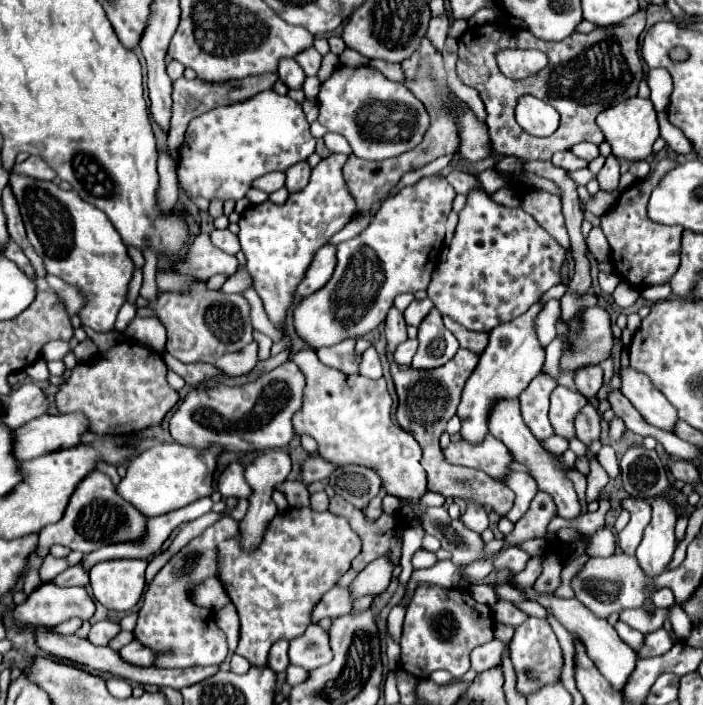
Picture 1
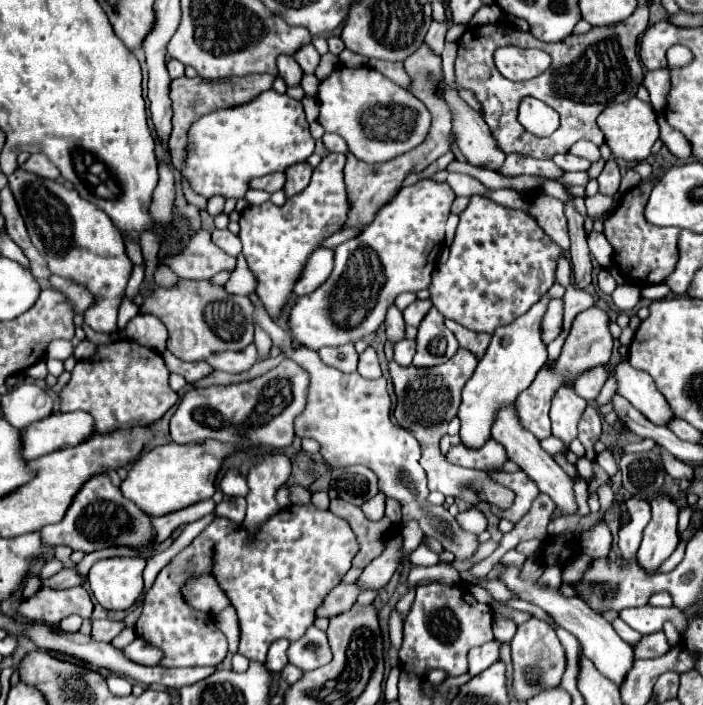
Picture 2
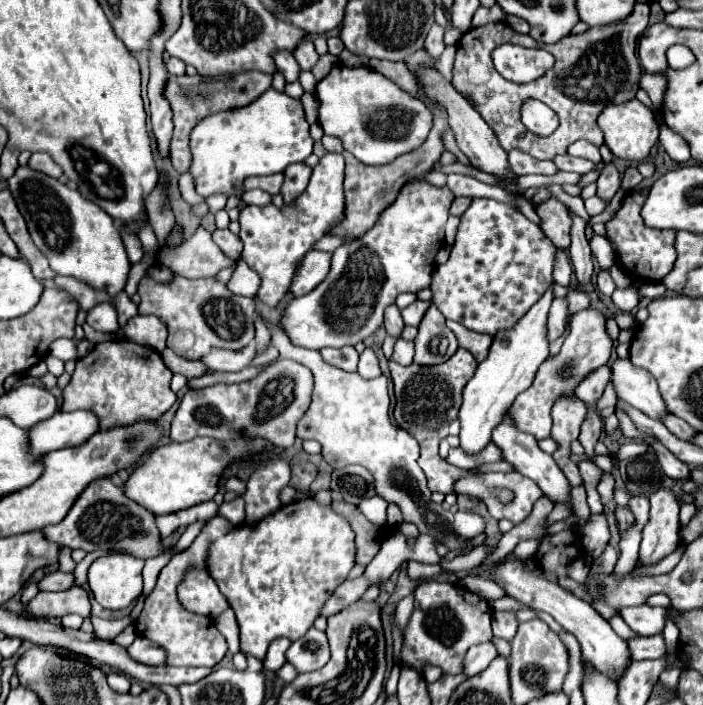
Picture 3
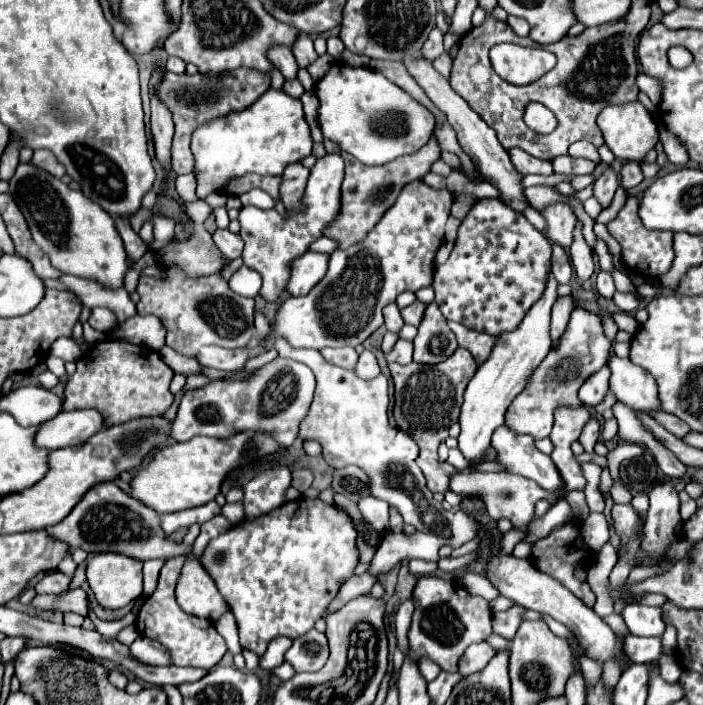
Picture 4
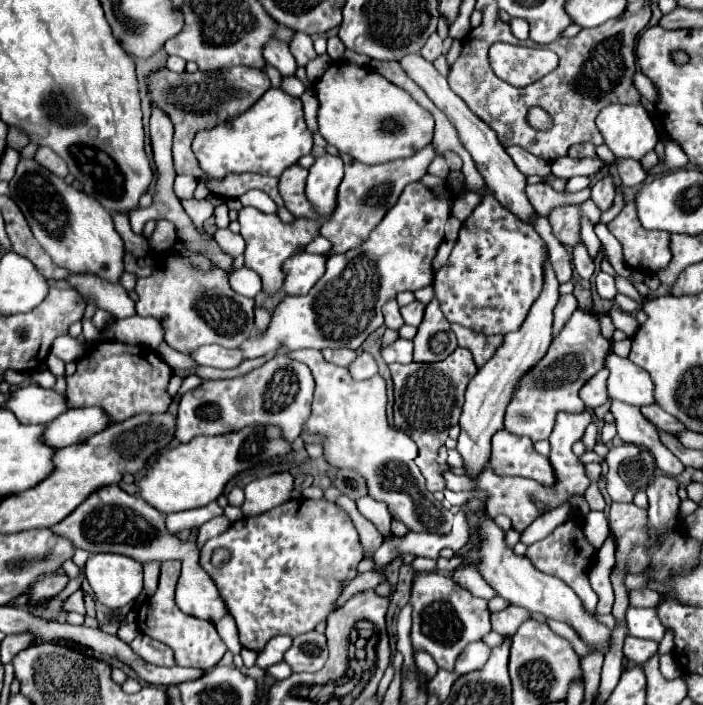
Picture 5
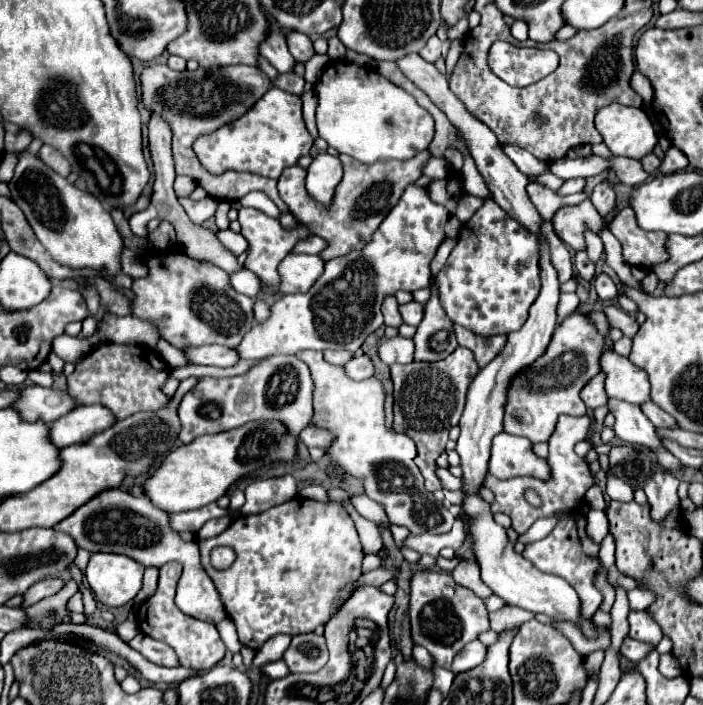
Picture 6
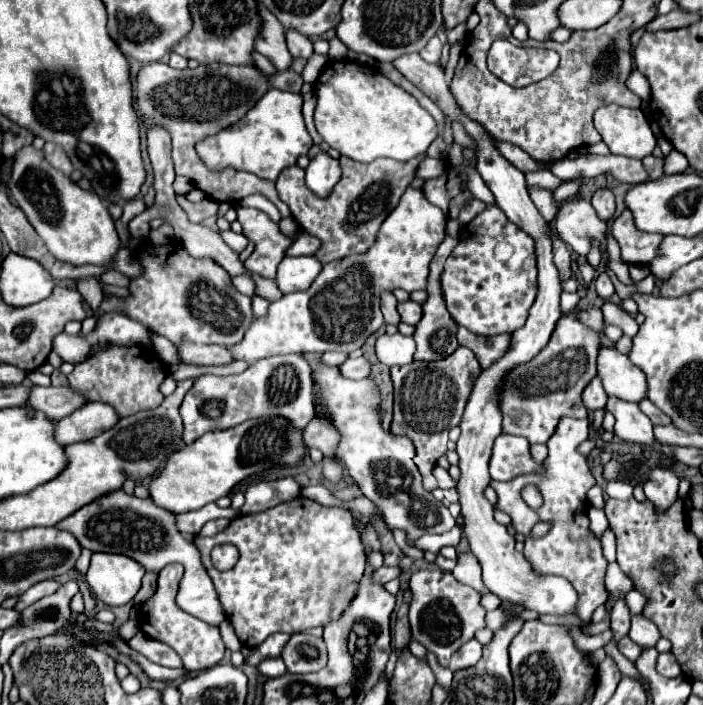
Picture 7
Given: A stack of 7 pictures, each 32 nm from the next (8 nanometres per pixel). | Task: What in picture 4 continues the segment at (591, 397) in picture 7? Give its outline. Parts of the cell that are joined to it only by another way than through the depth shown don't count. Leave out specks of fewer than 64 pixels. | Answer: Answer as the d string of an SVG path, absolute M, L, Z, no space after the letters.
M600 368L596 374L592 374L578 390L578 398L582 400L584 406L596 406L602 402L606 390L608 390L608 380L610 380L610 372L608 368Z

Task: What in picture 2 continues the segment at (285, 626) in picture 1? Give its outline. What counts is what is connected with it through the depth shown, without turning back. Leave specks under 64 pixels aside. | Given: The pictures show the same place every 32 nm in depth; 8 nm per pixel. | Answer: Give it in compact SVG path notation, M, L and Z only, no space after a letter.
M312 504L306 506L288 506L272 516L258 536L248 542L244 532L238 528L232 536L220 540L214 548L214 578L218 580L224 594L230 598L230 604L238 612L240 620L240 646L238 654L246 656L248 660L256 660L264 664L268 648L272 642L286 638L298 640L304 636L306 628L314 624L314 612L318 604L322 604L324 596L340 584L342 576L350 570L352 558L358 554L360 544L356 534L352 532L350 524L332 514L330 510L318 510Z

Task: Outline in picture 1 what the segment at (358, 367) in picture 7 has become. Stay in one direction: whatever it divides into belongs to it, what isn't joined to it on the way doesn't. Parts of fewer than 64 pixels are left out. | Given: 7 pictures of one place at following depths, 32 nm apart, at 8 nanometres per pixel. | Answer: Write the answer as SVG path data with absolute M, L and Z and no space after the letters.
M368 348L362 354L362 364L360 364L360 374L368 376L368 378L382 378L382 364L380 364L380 356L376 352L376 348Z

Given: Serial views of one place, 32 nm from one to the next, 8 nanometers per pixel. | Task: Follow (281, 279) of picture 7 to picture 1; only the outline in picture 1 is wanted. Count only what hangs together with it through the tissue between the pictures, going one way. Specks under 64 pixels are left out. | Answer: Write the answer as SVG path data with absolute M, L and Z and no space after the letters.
M324 244L324 248L320 248L316 252L316 256L312 258L312 264L306 272L306 280L300 282L296 294L306 298L306 296L318 292L320 288L324 288L324 284L332 278L334 268L336 268L336 246Z

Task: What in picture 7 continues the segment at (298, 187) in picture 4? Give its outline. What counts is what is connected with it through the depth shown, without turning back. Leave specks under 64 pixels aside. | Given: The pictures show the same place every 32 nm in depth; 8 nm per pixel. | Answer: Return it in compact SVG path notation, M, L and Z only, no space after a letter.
M420 154L408 162L396 162L384 158L384 160L374 160L370 164L362 164L348 156L341 156L339 158L342 169L341 179L326 200L320 200L312 196L312 192L308 192L304 184L306 172L300 166L288 166L280 172L276 180L276 190L280 200L288 204L298 226L302 226L308 234L322 240L322 248L316 252L316 258L322 264L328 264L332 260L350 256L352 252L364 252L364 248L372 244L380 224L392 212L392 208L396 208L400 196L416 178L416 170L424 158L426 154Z

